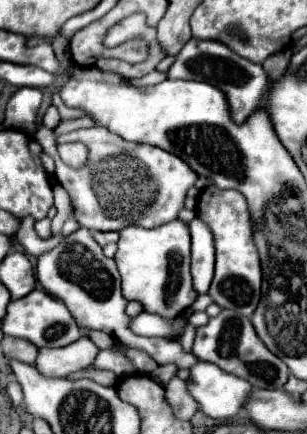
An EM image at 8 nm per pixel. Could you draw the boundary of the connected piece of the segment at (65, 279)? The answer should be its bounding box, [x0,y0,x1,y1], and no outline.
[36,228,196,368]

